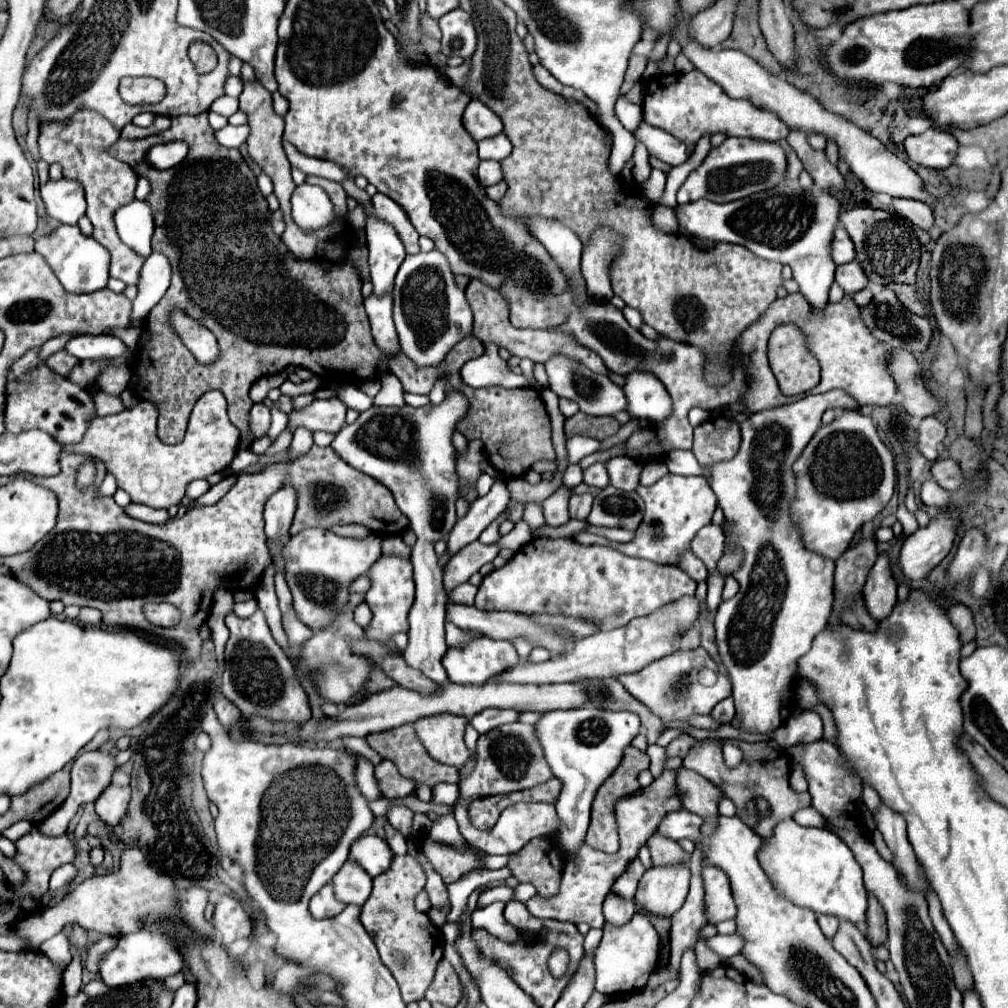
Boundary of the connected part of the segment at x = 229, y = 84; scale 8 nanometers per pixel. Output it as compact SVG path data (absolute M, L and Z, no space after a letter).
M229 76L229 78L225 80L225 94L227 94L227 96L237 98L237 96L241 94L241 88L243 88L241 78L237 78L237 76Z

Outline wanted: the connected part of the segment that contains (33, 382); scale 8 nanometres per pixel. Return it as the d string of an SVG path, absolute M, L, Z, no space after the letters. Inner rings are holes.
M33 348L17 358L7 370L5 384L5 432L21 434L33 428L39 428L53 436L63 448L81 442L85 430L95 418L95 402L91 392L77 386L75 382L63 378L51 370L45 360L39 358L41 348Z

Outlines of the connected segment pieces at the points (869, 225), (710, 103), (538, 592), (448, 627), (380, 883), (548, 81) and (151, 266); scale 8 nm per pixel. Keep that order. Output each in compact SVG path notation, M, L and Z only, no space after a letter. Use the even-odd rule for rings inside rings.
M867 206L867 208L851 208L847 212L841 212L839 220L843 222L847 234L851 236L855 244L857 260L871 282L915 284L915 274L919 266L919 242L911 224L905 218Z
M691 70L687 74L655 76L645 90L643 120L651 126L667 130L669 134L685 142L691 154L703 134L723 132L727 136L761 138L771 142L783 140L789 134L789 128L785 128L785 124L781 124L781 120L777 120L773 112L753 108L753 104L747 104L745 100L729 98L719 84L709 80L699 70Z
M533 538L501 570L487 574L479 586L475 606L481 610L523 612L565 612L567 616L593 618L601 630L629 624L629 620L647 616L681 596L695 596L697 582L677 566L663 566L641 558L629 558L615 548L583 546L571 538Z
M445 624L445 640L449 648L459 648L469 644L473 638L483 636L481 632L473 632L473 630L461 630L455 624Z
M409 854L393 856L391 866L383 874L373 878L373 892L361 912L361 922L375 940L383 964L395 976L405 1004L421 1000L425 996L425 990L433 980L435 968L443 958L443 944L445 944L443 932L431 924L427 914L417 912L413 904L415 896L423 888L425 888L425 872L419 866L419 862ZM395 952L399 952L405 958L405 964L399 964L395 960L393 956Z
M535 64L533 66L533 74L535 74L535 78L537 78L537 82L541 82L541 86L545 86L547 90L551 90L551 92L557 92L557 94L561 94L561 90L563 90L563 86L543 68L541 64Z
M152 252L142 266L139 282L137 282L138 294L133 300L135 316L131 316L133 328L143 326L145 316L165 296L169 284L171 284L169 260L161 253Z

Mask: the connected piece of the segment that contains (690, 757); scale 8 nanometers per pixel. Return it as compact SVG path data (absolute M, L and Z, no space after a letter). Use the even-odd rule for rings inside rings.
M699 740L691 752L687 754L687 758L683 760L683 766L689 768L689 770L695 770L699 772L701 776L705 776L707 780L711 780L727 798L731 798L737 806L737 816L739 816L739 808L743 808L743 802L751 800L751 798L765 798L771 806L771 816L769 818L763 818L759 820L755 826L751 826L761 838L771 838L773 836L773 828L785 820L785 818L791 818L797 810L801 808L807 808L811 806L811 796L807 792L799 794L795 792L789 782L787 782L787 776L789 776L789 768L791 768L791 760L787 754L781 754L779 758L775 760L767 760L767 762L757 762L757 764L745 764L741 762L737 768L729 770L723 762L723 754L721 754L721 746L713 740L709 740L709 744L703 744L703 740Z

